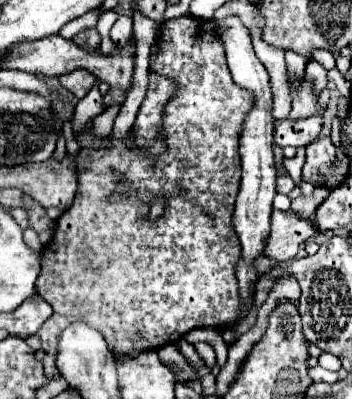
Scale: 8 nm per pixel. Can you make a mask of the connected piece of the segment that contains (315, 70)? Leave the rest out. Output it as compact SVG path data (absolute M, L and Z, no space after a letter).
M310 59L308 65L306 65L306 77L316 87L316 91L322 91L326 87L326 79L324 79L326 77L326 69L320 67L320 63L316 63L314 59Z

